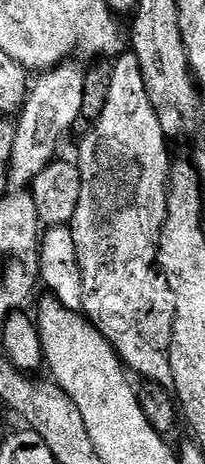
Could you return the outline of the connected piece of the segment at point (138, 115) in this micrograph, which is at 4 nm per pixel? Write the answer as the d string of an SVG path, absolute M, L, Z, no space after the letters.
M133 52L123 53L113 63L113 68L108 104L104 104L104 112L89 127L90 135L83 140L76 156L80 172L80 198L69 228L72 244L76 244L76 260L80 264L82 277L81 313L109 340L127 371L134 373L135 370L139 379L155 382L165 390L173 391L169 353L152 348L152 344L144 340L140 317L148 301L148 287L152 282L150 269L155 269L158 261L158 237L168 208L166 186L170 183L172 157L166 147L168 139L160 128L160 120L156 120L152 100L148 100L137 56Z

